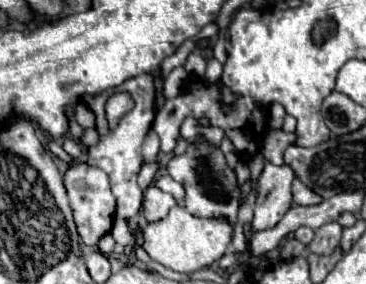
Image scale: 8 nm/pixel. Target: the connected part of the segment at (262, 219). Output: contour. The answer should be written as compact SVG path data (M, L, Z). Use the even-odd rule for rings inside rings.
M265 164L263 174L257 178L259 198L255 204L253 230L269 230L273 228L285 212L291 208L291 182L295 180L295 172L291 166L273 166Z

